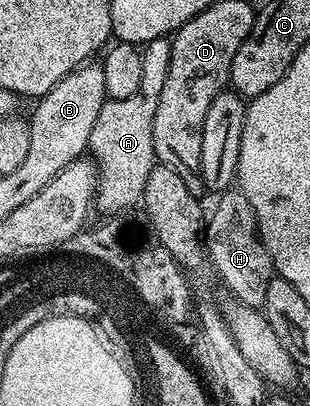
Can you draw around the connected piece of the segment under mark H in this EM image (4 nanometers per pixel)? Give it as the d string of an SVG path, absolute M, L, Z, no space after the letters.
M227 191L210 210L208 228L210 230L208 254L212 256L213 267L216 269L216 278L223 280L223 285L236 298L238 304L252 307L262 307L266 299L267 285L273 278L271 256L267 248L259 240L255 223L255 212L245 199L245 195L238 191Z

